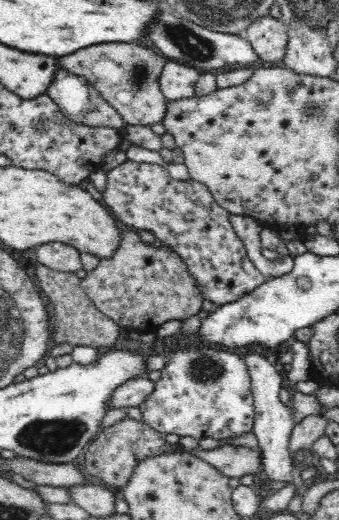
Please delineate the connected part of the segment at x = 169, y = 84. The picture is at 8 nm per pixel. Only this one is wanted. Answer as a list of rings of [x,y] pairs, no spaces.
[[[169,61],[160,76],[160,88],[168,101],[195,97],[195,83],[202,75],[195,68]]]

